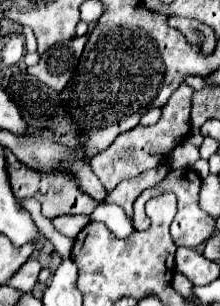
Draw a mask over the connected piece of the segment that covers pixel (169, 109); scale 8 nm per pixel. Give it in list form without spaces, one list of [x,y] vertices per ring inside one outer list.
[[[181,84],[173,92],[173,96],[167,100],[167,104],[161,108],[161,120],[157,124],[153,124],[153,126],[137,124],[133,130],[127,130],[127,132],[119,134],[107,150],[103,150],[101,154],[97,154],[91,160],[91,170],[103,182],[107,192],[115,190],[115,186],[123,180],[135,178],[135,176],[139,176],[139,174],[143,174],[151,168],[159,168],[161,164],[167,164],[173,148],[179,142],[183,142],[187,138],[189,130],[191,130],[191,124],[189,124],[191,94],[193,94],[193,88],[189,88],[187,84]]]

